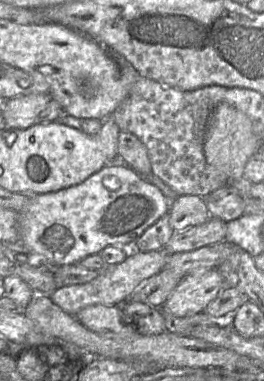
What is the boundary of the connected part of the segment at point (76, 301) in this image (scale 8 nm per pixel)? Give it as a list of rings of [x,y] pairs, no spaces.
[[[163,249],[130,254],[114,266],[107,266],[95,279],[79,285],[58,287],[50,299],[67,314],[74,317],[80,310],[90,305],[121,305],[148,278],[158,274],[166,265],[170,254]]]

